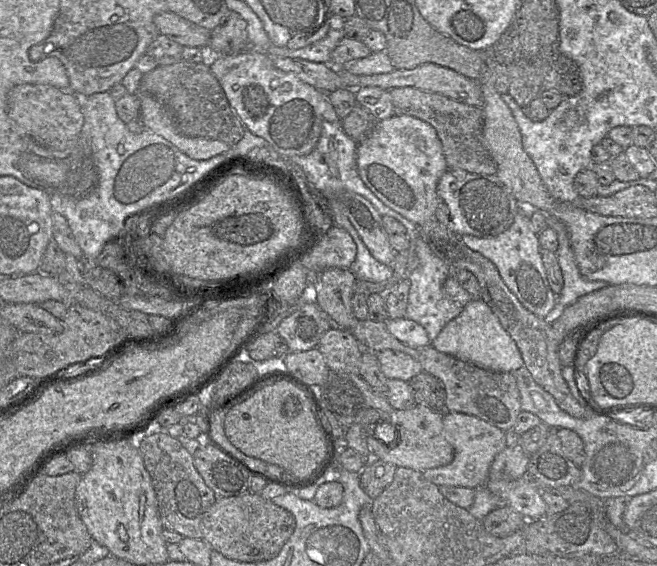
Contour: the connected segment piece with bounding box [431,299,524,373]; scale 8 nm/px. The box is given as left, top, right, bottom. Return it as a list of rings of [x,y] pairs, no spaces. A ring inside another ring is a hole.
[[[472,299],[468,302],[461,313],[443,327],[431,345],[439,352],[487,371],[511,373],[524,366],[515,341],[481,299]]]

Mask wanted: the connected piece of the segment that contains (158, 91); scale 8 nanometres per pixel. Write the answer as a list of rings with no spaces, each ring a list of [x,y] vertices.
[[[181,60],[171,65],[158,65],[143,74],[138,93],[150,94],[159,100],[169,110],[176,128],[186,136],[218,140],[232,147],[242,139],[246,130],[211,72],[208,61],[191,63]]]

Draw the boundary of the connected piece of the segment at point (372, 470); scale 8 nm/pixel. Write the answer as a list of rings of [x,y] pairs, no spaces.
[[[371,459],[359,473],[361,488],[372,500],[376,499],[391,484],[397,468],[394,464]]]

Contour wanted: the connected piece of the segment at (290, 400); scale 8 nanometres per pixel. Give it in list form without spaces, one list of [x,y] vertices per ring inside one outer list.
[[[288,381],[266,385],[233,405],[224,417],[223,430],[243,454],[283,468],[296,481],[311,477],[328,459],[328,442],[313,417],[308,397]]]

